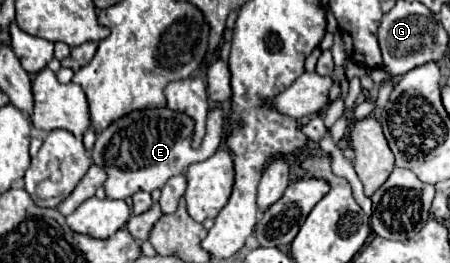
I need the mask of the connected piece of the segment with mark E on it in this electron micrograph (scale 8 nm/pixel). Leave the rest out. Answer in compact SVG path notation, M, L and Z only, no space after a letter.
M167 106L133 110L123 118L111 122L105 130L97 134L95 146L91 150L91 160L95 166L101 166L107 172L107 180L103 184L107 198L123 200L139 190L153 192L155 188L163 188L171 176L185 172L195 162L207 160L223 142L225 128L227 114L223 112L223 108L209 110L203 142L199 148L193 148L191 142L195 122L187 114L175 112Z

